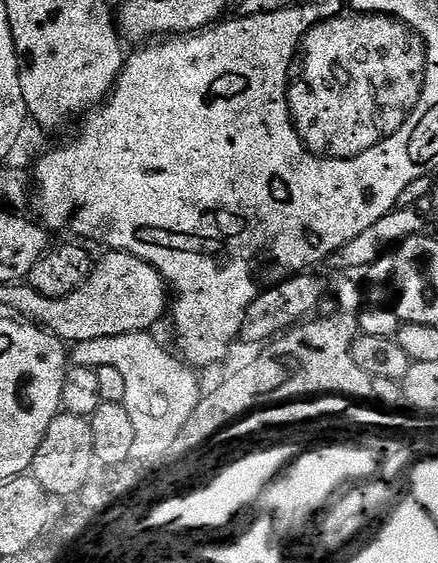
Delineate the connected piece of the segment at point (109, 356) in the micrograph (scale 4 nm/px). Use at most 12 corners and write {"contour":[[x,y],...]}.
{"contour":[[151,333],[74,344],[75,367],[115,366],[131,458],[169,455],[202,397]]}

